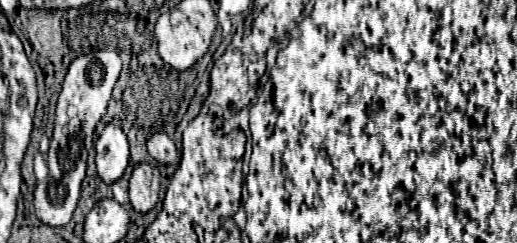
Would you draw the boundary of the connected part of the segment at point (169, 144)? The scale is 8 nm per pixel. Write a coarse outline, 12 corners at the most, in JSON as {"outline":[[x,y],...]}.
{"outline":[[164,132],[146,140],[150,156],[172,164],[178,156],[174,140]]}

